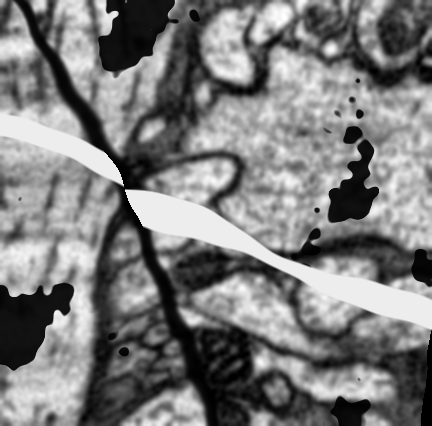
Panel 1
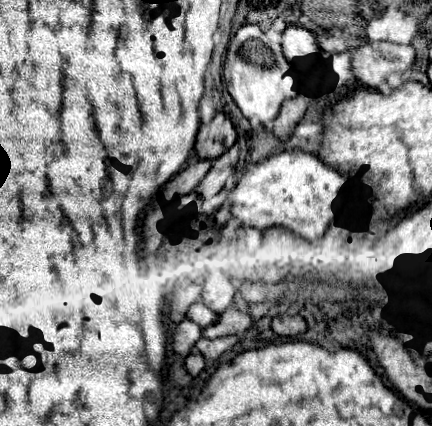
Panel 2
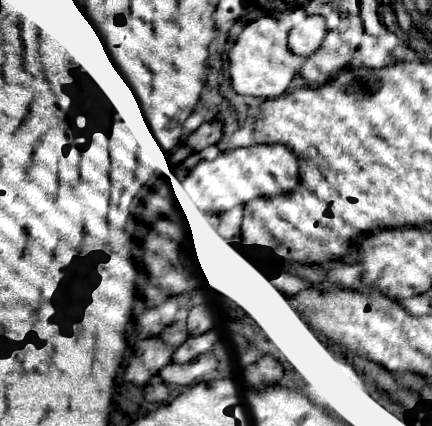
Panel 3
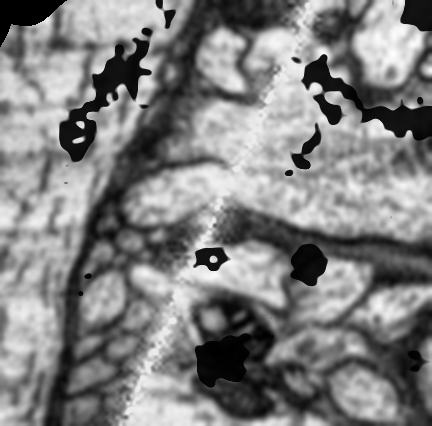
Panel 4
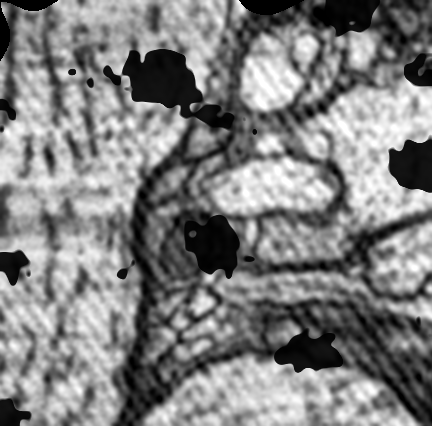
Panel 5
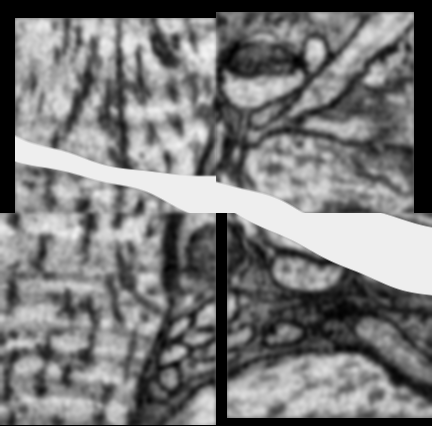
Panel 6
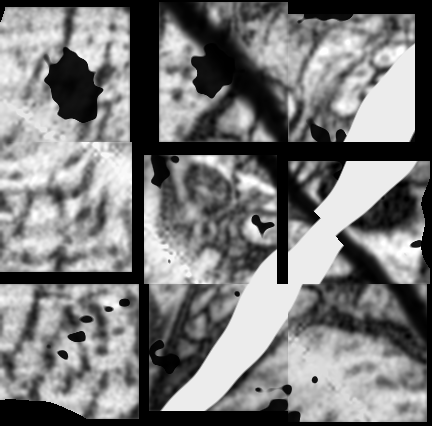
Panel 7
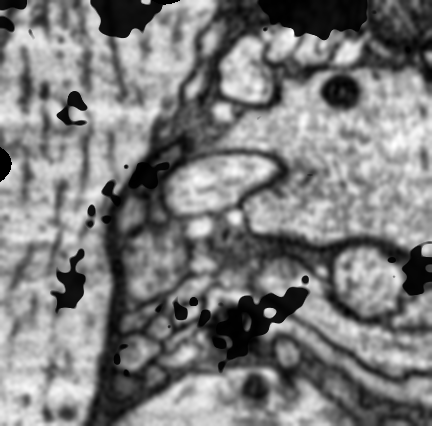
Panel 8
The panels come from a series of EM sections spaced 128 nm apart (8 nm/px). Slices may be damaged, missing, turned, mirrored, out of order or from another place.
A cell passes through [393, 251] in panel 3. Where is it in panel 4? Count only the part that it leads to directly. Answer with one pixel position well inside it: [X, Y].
[327, 289]

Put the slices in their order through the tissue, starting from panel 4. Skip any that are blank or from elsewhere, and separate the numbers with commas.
4, 1, 8, 3, 5, 2, 6, 7

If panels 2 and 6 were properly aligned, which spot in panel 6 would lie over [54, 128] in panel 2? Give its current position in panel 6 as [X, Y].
[75, 139]

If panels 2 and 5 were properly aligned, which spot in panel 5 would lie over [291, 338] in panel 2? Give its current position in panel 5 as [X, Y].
[279, 338]

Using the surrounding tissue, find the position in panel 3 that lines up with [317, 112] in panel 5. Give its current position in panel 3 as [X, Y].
[324, 101]

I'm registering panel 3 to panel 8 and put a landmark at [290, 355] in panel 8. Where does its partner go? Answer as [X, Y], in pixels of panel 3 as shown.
[269, 385]

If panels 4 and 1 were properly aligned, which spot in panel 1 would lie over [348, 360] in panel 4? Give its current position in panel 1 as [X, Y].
[326, 384]

